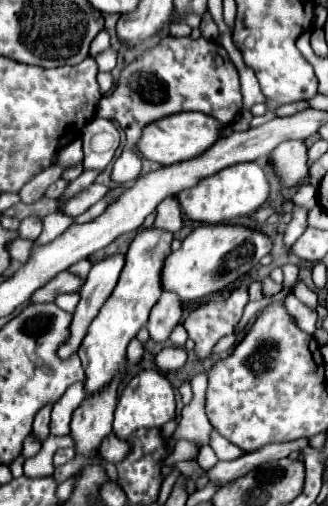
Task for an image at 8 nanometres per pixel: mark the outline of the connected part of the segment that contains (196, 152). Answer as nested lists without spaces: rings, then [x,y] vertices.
[[[178,112],[178,114],[166,116],[158,122],[152,122],[150,126],[146,126],[146,130],[138,142],[138,150],[144,158],[154,160],[162,166],[170,166],[170,164],[192,160],[192,158],[204,154],[210,146],[214,146],[222,138],[222,130],[224,130],[224,126],[218,124],[218,120],[208,114]]]

